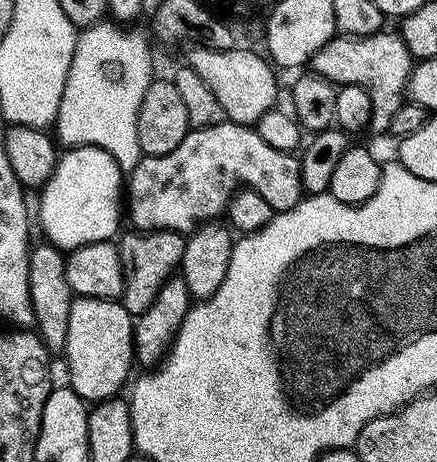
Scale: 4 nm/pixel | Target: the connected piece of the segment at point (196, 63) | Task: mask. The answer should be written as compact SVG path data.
M196 45L189 51L192 52L186 59L187 66L192 67L194 73L198 73L198 77L202 77L202 81L206 81L208 88L213 90L214 97L222 105L227 122L252 127L267 111L273 110L277 106L276 98L280 95L280 87L276 84L275 73L277 74L277 72L274 70L273 64L261 52L260 56L256 51L247 51L243 45L234 46L228 51L214 51L208 47Z

